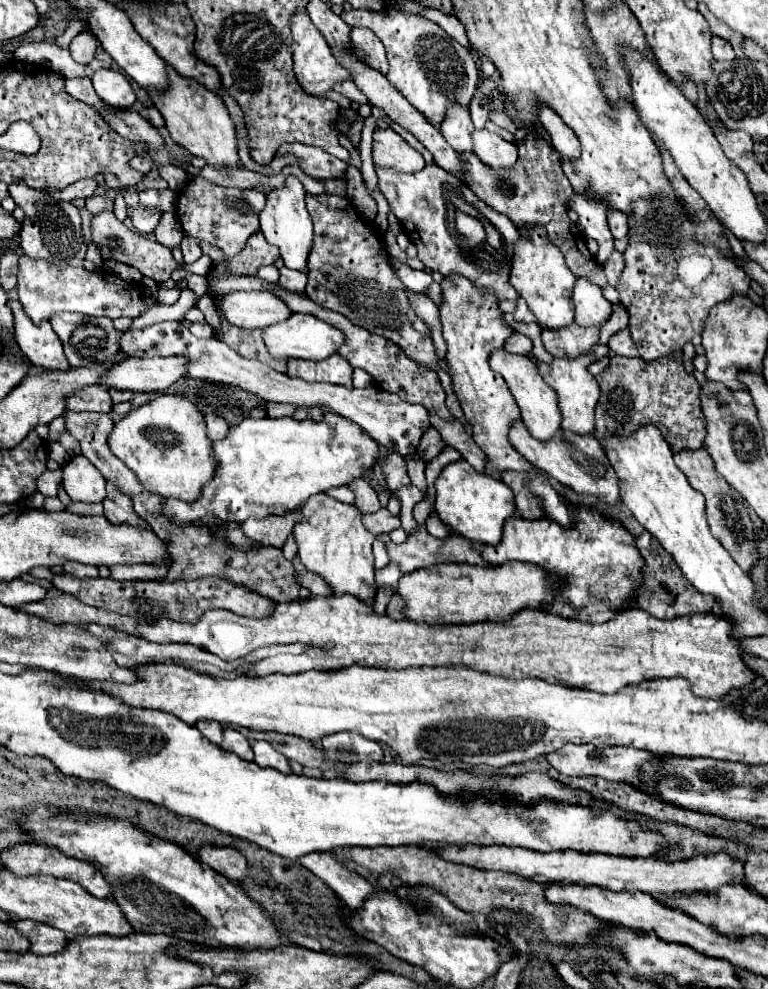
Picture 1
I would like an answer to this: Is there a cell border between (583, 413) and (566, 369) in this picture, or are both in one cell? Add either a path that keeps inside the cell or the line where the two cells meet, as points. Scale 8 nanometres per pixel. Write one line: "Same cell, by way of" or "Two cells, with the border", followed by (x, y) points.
Same cell, by way of (568, 385)

